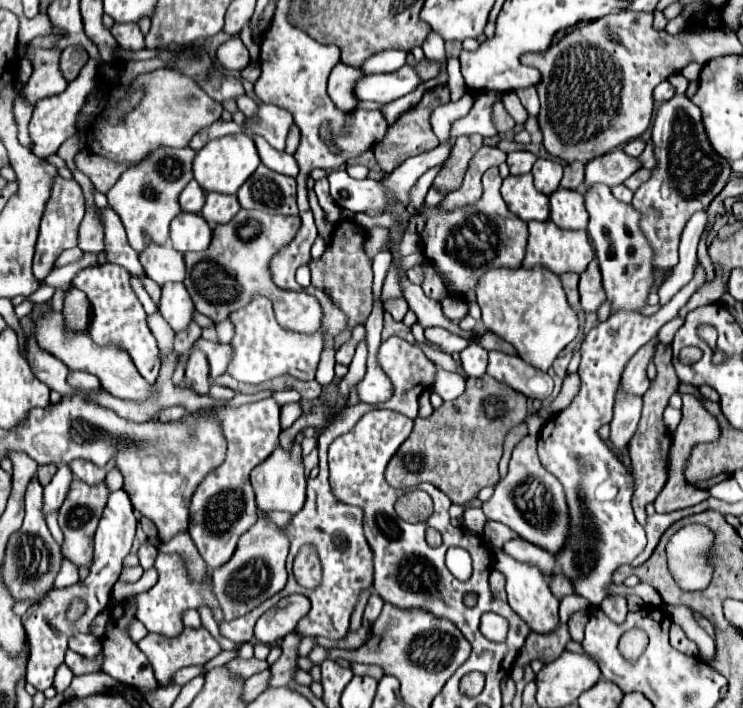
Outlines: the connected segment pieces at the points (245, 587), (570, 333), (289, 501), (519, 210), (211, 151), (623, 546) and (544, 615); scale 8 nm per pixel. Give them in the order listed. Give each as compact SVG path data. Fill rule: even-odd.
M258 513L258 521L240 537L234 557L226 565L222 565L222 569L212 571L214 595L224 611L224 621L236 619L252 611L262 601L284 589L288 577L284 567L288 549L290 549L290 541L284 529L274 525L266 513Z
M544 267L536 269L492 269L476 285L482 325L512 343L528 365L548 371L558 353L578 335L578 317L568 305L560 277Z
M292 443L290 449L282 449L280 445L270 453L262 465L254 467L250 473L250 481L256 493L256 503L260 511L288 511L298 513L306 499L306 475L302 465L302 447L300 443Z
M532 173L518 175L518 177L514 177L514 175L506 177L504 183L502 183L502 199L506 201L508 209L510 209L514 215L518 215L522 221L532 221L532 219L536 219L536 221L546 221L546 219L550 217L548 195L540 193L540 191L534 187L534 183L532 183Z
M236 133L236 135L226 135L220 139L214 139L208 145L204 145L194 157L192 171L194 171L194 179L198 181L198 185L204 191L216 191L216 193L232 195L256 171L258 165L260 165L260 157L256 153L254 141L244 133Z
M696 263L692 281L678 291L670 303L660 307L658 313L644 317L640 313L614 313L608 321L594 327L582 341L580 347L580 391L572 403L556 413L544 423L538 437L538 457L546 471L550 471L564 487L568 507L570 507L570 537L556 561L562 567L564 575L572 581L578 595L588 599L592 605L600 605L608 595L606 587L610 585L614 569L620 565L632 563L646 547L644 527L636 521L630 499L634 493L632 473L622 465L614 451L600 439L598 429L604 423L612 421L614 393L618 381L626 367L626 361L660 331L664 323L674 319L678 311L686 305L692 293L702 287L706 281L704 267Z
M498 549L494 551L494 569L498 569L506 577L508 605L530 625L532 631L548 633L558 625L558 599L552 595L542 571L536 565L520 563L504 553L504 549Z

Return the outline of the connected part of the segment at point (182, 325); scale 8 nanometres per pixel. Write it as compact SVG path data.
M170 283L162 287L160 313L174 331L184 331L192 323L196 307L184 287L184 283Z

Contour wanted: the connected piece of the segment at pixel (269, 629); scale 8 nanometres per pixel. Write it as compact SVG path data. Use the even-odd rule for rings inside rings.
M290 595L290 603L282 609L266 611L254 629L254 635L262 643L276 643L296 629L298 621L310 611L310 601L304 595Z

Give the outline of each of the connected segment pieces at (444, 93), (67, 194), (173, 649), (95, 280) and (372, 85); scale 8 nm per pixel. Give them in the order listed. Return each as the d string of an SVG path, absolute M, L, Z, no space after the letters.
M436 85L434 89L428 89L428 91L424 93L422 101L420 101L416 107L408 109L406 113L402 113L402 115L398 117L398 121L388 127L388 133L386 133L384 141L376 145L376 161L378 161L378 165L380 165L382 171L390 173L390 171L396 169L398 163L406 161L406 157L412 157L412 155L430 151L430 149L434 149L434 147L438 145L438 139L434 137L434 131L432 131L432 127L430 127L430 113L432 113L438 105L444 105L444 103L448 103L448 101L450 101L450 91L448 91L448 87L446 87L446 85Z
M56 177L54 187L52 187L52 197L46 203L42 223L40 223L40 233L38 233L38 243L36 243L36 255L34 255L34 275L38 281L42 281L54 267L54 261L64 249L76 247L78 245L78 227L84 217L84 195L80 185L72 179L66 181L62 177Z
M184 629L180 637L166 639L162 635L144 637L138 647L152 663L156 681L168 685L170 677L188 665L204 665L220 653L216 639L202 629Z
M106 263L106 265L98 265L98 267L80 271L74 277L72 285L88 295L92 312L88 332L94 342L99 346L122 347L130 355L130 359L136 365L136 369L140 371L140 375L146 381L154 383L158 377L158 371L160 371L160 351L156 347L156 339L154 339L152 331L148 329L146 313L144 313L136 293L130 287L130 273L126 273L126 269L122 269L118 265Z
M406 63L402 69L398 69L394 73L366 75L356 85L356 97L360 101L390 103L390 101L396 101L396 99L412 93L418 85L422 85L422 79L418 77L414 65Z

